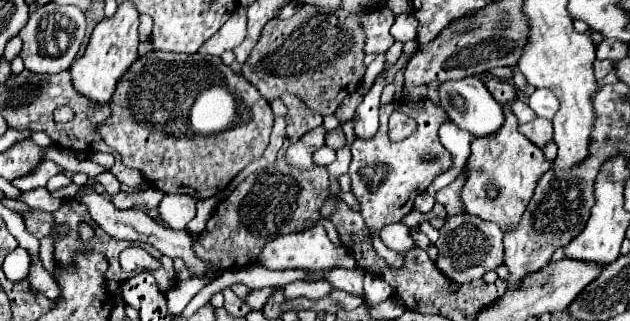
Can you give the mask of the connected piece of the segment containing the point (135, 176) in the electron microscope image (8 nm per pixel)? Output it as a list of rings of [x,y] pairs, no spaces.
[[[118,155],[116,156],[115,164],[110,171],[123,185],[131,189],[146,182],[140,171],[126,167]]]

